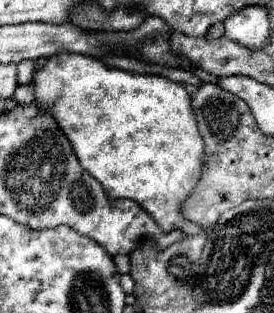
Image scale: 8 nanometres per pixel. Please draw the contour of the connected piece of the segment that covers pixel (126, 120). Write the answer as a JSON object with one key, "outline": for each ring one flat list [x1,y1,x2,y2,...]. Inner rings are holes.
{"outline":[[62,51,46,59,44,67,34,71,34,95,40,109,50,111,62,133,78,151,80,165,102,183,110,199,136,201,164,231,182,227,186,235,198,235,204,229,182,217,180,205,190,195,190,189,202,175,204,141,198,133,196,117,190,105,190,95,182,83,170,81,162,75,132,73,122,69,106,69,108,65,88,55]]}

